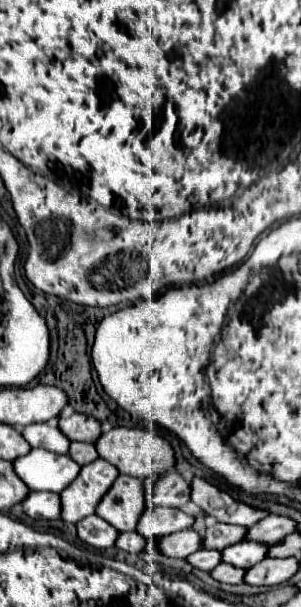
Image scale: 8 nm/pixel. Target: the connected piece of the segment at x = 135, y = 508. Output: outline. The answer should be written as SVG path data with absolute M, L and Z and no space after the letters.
M119 475L99 501L95 513L117 531L135 531L145 507L143 481L129 475Z

